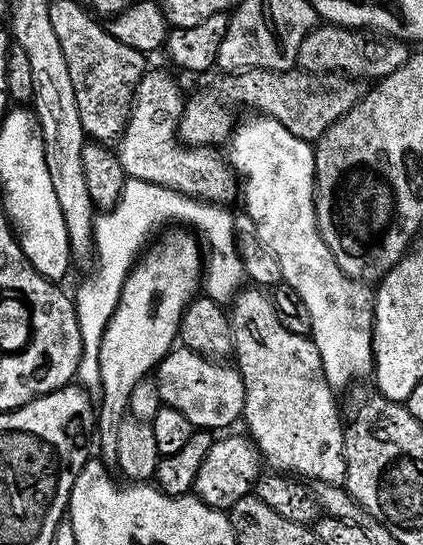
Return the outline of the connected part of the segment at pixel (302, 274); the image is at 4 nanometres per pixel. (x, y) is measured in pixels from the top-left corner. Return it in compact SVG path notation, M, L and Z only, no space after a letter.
M252 114L245 124L237 123L233 127L230 139L227 141L226 159L231 169L236 174L245 176L242 180L242 200L244 196L244 208L248 211L251 227L256 229L258 238L271 250L274 258L279 259L280 278L285 284L289 284L294 290L298 290L298 298L302 298L302 302L306 302L306 310L310 310L310 322L312 323L312 334L310 339L316 344L318 354L322 358L322 370L326 374L326 382L330 382L333 390L341 390L347 384L352 384L355 380L360 380L363 376L371 377L374 372L374 365L372 362L372 323L374 323L374 292L365 281L356 280L353 276L346 275L337 262L335 261L334 254L330 252L326 246L326 242L322 238L320 228L316 225L316 153L313 145L309 141L302 138L295 137L290 134L290 130L286 130L286 126L282 126L282 122L278 122L269 116L261 116L259 114Z

